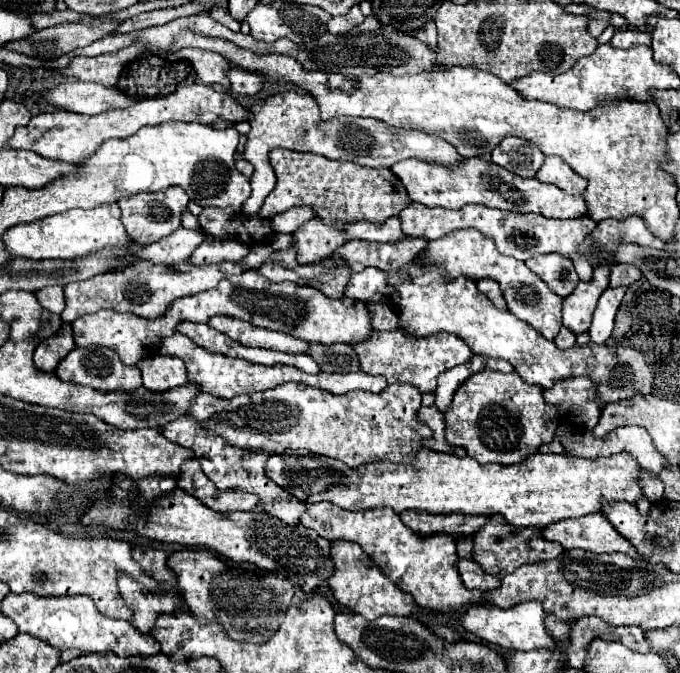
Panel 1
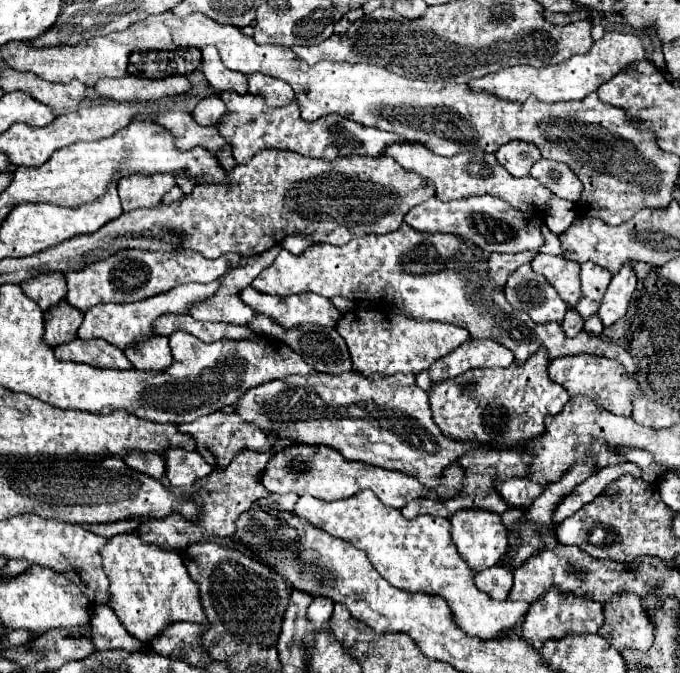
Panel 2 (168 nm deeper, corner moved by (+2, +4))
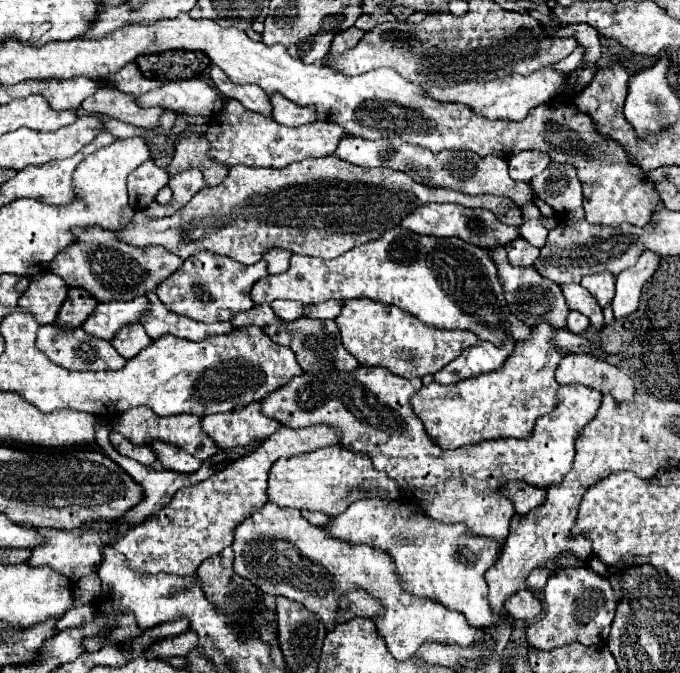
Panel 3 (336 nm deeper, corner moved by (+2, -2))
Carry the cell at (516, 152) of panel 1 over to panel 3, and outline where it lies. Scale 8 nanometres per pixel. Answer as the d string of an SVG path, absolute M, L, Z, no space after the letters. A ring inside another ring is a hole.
M537 150L519 152L509 158L509 176L519 182L529 182L533 176L541 174L549 162L551 158L545 152Z

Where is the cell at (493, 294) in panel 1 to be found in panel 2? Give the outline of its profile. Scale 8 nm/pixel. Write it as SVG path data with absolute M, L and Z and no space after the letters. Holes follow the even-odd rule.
M519 252L519 254L491 254L487 258L487 274L495 282L497 290L503 290L509 274L519 268L523 262L531 262L535 252Z

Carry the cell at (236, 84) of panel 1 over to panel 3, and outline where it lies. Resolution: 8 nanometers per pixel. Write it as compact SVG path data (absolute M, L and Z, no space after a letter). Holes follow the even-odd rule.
M281 94L271 96L273 104L273 120L285 126L303 126L315 122L315 108L303 108L299 104L293 104L285 100Z

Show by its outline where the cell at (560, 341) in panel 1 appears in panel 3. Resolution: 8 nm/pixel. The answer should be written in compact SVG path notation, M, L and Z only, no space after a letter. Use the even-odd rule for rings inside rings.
M571 310L569 312L569 318L567 318L567 328L573 332L573 334L583 334L583 330L589 326L589 320L587 316L583 316L581 312L577 310Z

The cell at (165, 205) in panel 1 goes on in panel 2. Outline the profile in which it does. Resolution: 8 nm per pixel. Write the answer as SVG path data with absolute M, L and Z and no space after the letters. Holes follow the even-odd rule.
M155 174L155 176L127 176L119 182L119 198L125 212L137 208L155 208L161 204L161 198L177 186L175 176Z

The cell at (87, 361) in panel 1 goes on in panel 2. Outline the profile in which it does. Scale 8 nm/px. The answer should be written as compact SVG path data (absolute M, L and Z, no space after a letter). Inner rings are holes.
M75 338L69 344L55 348L57 360L75 360L83 364L91 364L95 368L117 368L117 370L131 370L131 362L125 358L123 350L111 346L101 338L79 340Z

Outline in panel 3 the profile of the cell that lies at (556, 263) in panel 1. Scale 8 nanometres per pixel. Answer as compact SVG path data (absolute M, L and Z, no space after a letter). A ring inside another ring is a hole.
M565 284L565 286L561 286L561 290L563 290L571 310L583 312L597 330L603 328L603 308L599 308L599 304L595 304L595 298L581 284Z

